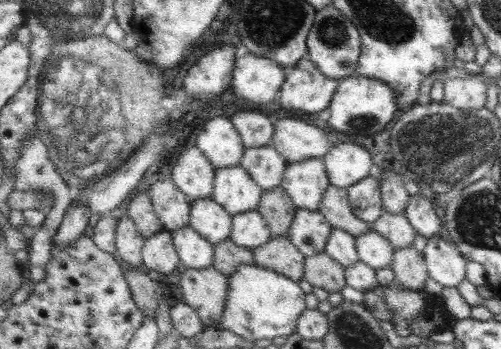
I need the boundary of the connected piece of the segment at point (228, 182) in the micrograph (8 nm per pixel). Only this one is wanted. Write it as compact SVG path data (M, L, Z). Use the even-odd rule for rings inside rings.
M216 168L212 198L231 215L257 209L263 189L244 168Z

